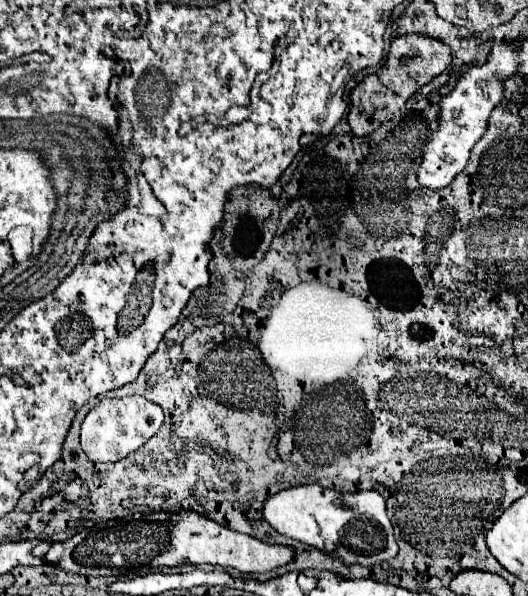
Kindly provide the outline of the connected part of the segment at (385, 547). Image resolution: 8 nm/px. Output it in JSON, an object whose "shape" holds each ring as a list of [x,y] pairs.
{"shape":[[[321,485],[289,487],[265,501],[263,519],[291,539],[339,557],[343,565],[373,565],[393,559],[399,551],[385,511],[385,499],[375,489],[337,493]]]}

